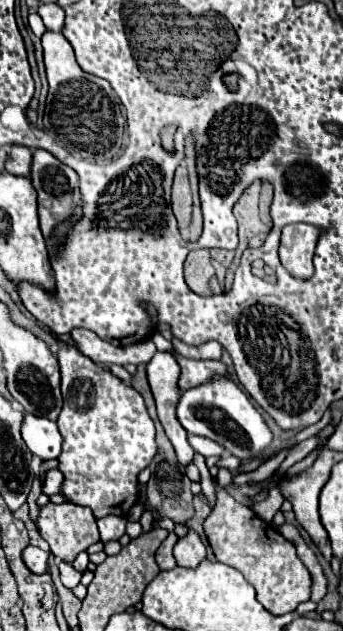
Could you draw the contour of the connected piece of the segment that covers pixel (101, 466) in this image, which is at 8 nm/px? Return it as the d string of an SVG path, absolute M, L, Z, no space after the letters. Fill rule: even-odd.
M59 343L63 409L57 427L63 437L63 451L57 457L63 473L61 495L73 505L89 507L95 519L105 515L125 517L139 501L137 475L151 463L157 443L155 425L145 409L143 397L127 383L99 369L75 347Z

